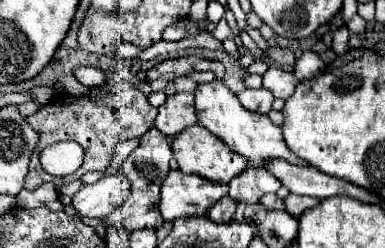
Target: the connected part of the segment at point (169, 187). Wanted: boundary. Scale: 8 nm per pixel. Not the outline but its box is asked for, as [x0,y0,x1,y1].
[161,171,227,221]

